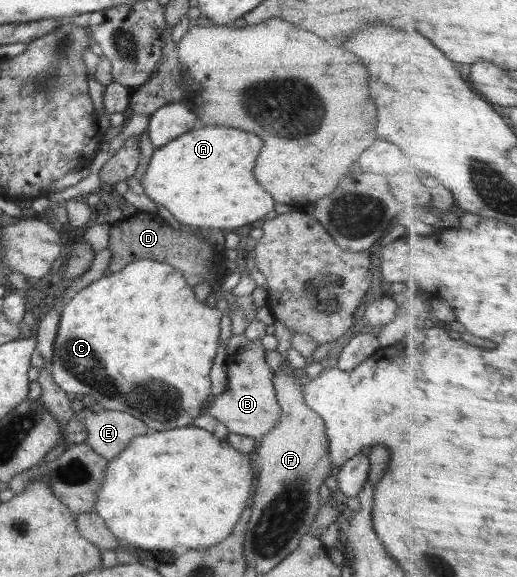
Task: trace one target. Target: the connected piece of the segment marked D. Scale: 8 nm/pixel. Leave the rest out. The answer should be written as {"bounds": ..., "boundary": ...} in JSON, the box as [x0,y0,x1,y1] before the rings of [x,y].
{"bounds":[108,210,227,288],"boundary":[[[131,210],[131,214],[124,216],[124,219],[116,221],[116,223],[110,224],[111,231],[109,237],[108,248],[112,252],[112,257],[110,259],[108,270],[113,274],[120,271],[126,264],[132,263],[139,259],[153,259],[162,263],[167,263],[174,268],[182,272],[182,276],[188,285],[192,288],[195,287],[197,283],[220,283],[226,277],[226,267],[224,267],[224,262],[227,260],[224,256],[222,250],[216,249],[212,243],[208,243],[205,238],[196,239],[192,235],[180,235],[178,231],[174,231],[172,227],[168,227],[164,223],[164,219],[160,219],[156,213],[146,213],[141,210]]]}

